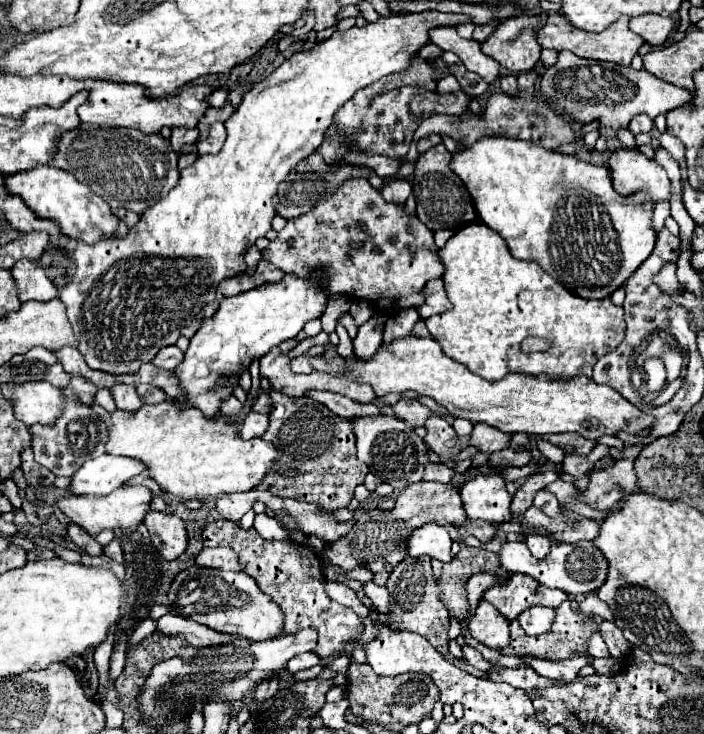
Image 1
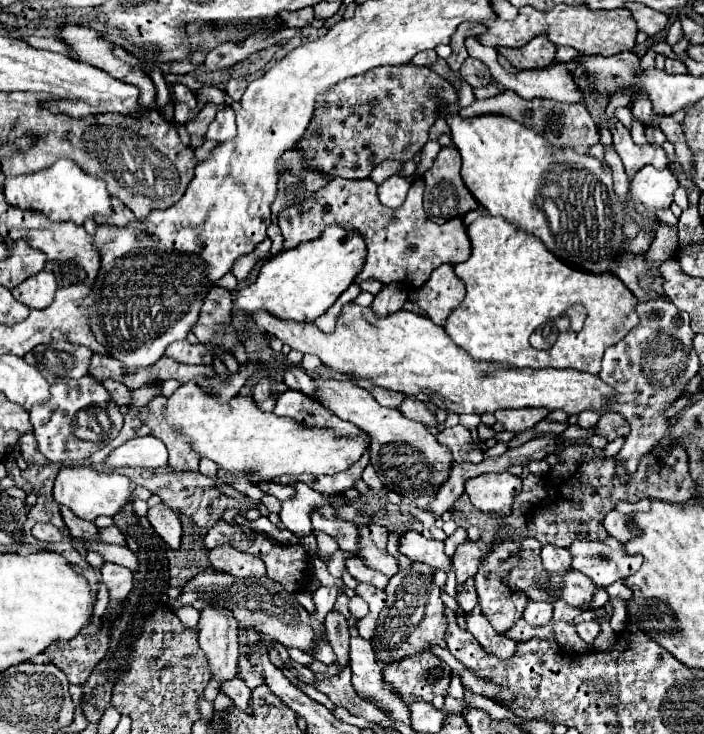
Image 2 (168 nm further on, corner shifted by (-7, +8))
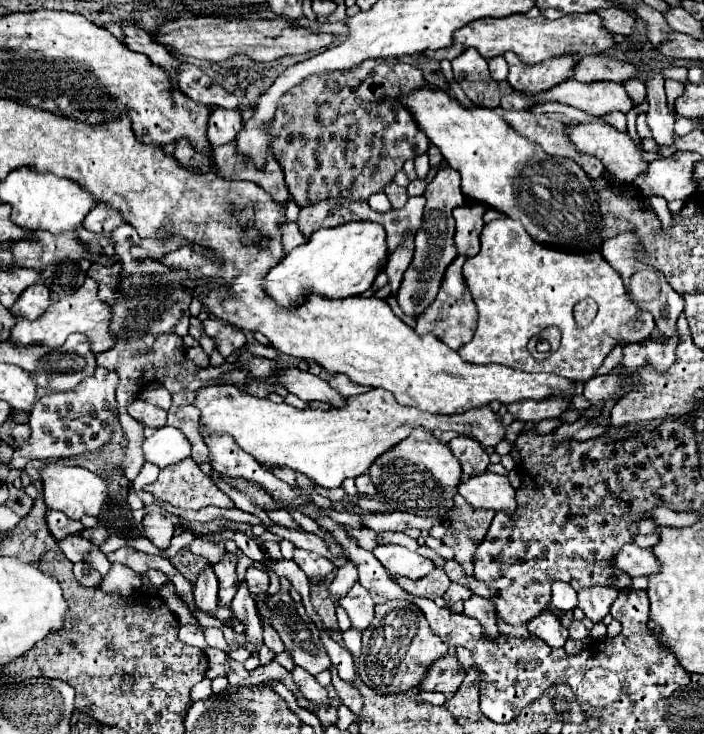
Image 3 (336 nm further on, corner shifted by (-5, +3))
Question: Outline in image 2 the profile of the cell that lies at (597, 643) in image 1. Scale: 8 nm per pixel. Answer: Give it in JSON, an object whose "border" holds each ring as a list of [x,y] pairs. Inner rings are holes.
{"border":[[[590,620],[590,622],[580,622],[580,624],[576,626],[576,632],[578,632],[578,636],[580,636],[584,642],[592,644],[594,638],[598,636],[598,632],[600,632],[600,626],[598,626],[594,620]]]}

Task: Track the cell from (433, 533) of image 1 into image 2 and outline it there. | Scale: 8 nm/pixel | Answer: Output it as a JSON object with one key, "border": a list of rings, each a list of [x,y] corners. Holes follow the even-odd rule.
{"border":[[[406,532],[400,538],[398,552],[408,556],[412,562],[422,562],[432,568],[442,568],[448,572],[450,568],[450,558],[444,554],[444,542],[440,540],[426,540],[422,534],[416,532]]]}

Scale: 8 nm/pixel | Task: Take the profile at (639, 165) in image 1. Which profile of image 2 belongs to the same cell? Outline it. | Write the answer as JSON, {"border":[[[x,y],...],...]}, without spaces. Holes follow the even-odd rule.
{"border":[[[610,118],[606,122],[608,130],[612,132],[612,140],[614,140],[614,148],[618,152],[618,156],[622,158],[622,164],[626,168],[626,174],[632,178],[642,166],[646,164],[654,164],[658,168],[662,166],[668,166],[668,158],[666,158],[666,152],[660,148],[660,146],[652,146],[652,144],[644,144],[644,146],[638,146],[634,144],[632,136],[630,136],[630,130],[618,122],[616,118]]]}

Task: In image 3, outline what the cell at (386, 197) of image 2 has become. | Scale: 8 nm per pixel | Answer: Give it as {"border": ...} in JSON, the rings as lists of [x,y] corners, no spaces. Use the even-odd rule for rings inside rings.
{"border":[[[394,181],[388,183],[388,185],[384,187],[384,193],[388,195],[388,199],[390,199],[390,203],[392,203],[394,209],[404,207],[406,201],[408,201],[408,193],[406,193],[406,189],[404,189],[404,187],[398,187]]]}

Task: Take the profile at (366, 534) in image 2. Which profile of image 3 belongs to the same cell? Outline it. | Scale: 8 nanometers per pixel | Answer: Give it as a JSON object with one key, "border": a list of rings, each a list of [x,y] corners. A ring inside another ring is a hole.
{"border":[[[434,569],[432,573],[428,573],[426,577],[418,579],[418,581],[412,581],[412,579],[396,579],[396,575],[392,575],[392,579],[404,589],[408,591],[410,595],[416,595],[416,597],[426,597],[426,599],[434,599],[438,595],[444,595],[446,589],[450,587],[450,579],[444,571],[440,569]]]}

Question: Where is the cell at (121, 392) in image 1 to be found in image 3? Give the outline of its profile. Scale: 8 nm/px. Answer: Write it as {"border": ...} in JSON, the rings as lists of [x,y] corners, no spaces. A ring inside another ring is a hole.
{"border":[[[192,457],[162,469],[158,479],[152,485],[146,485],[144,491],[150,491],[156,499],[168,501],[180,509],[202,509],[208,505],[234,507],[232,499],[216,487],[210,475],[200,471]]]}

